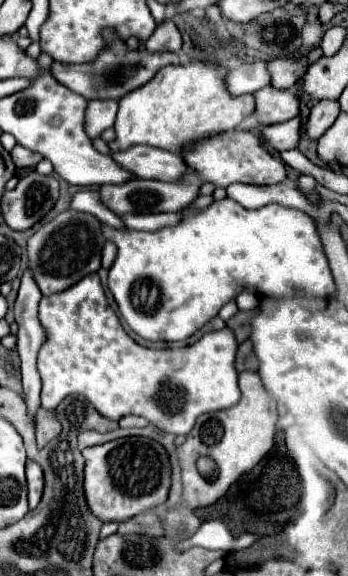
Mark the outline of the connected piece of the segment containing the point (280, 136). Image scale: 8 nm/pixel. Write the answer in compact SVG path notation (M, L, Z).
M300 118L288 120L284 124L274 124L274 126L262 126L260 136L264 142L274 148L276 152L284 152L290 148L296 148L300 140Z

